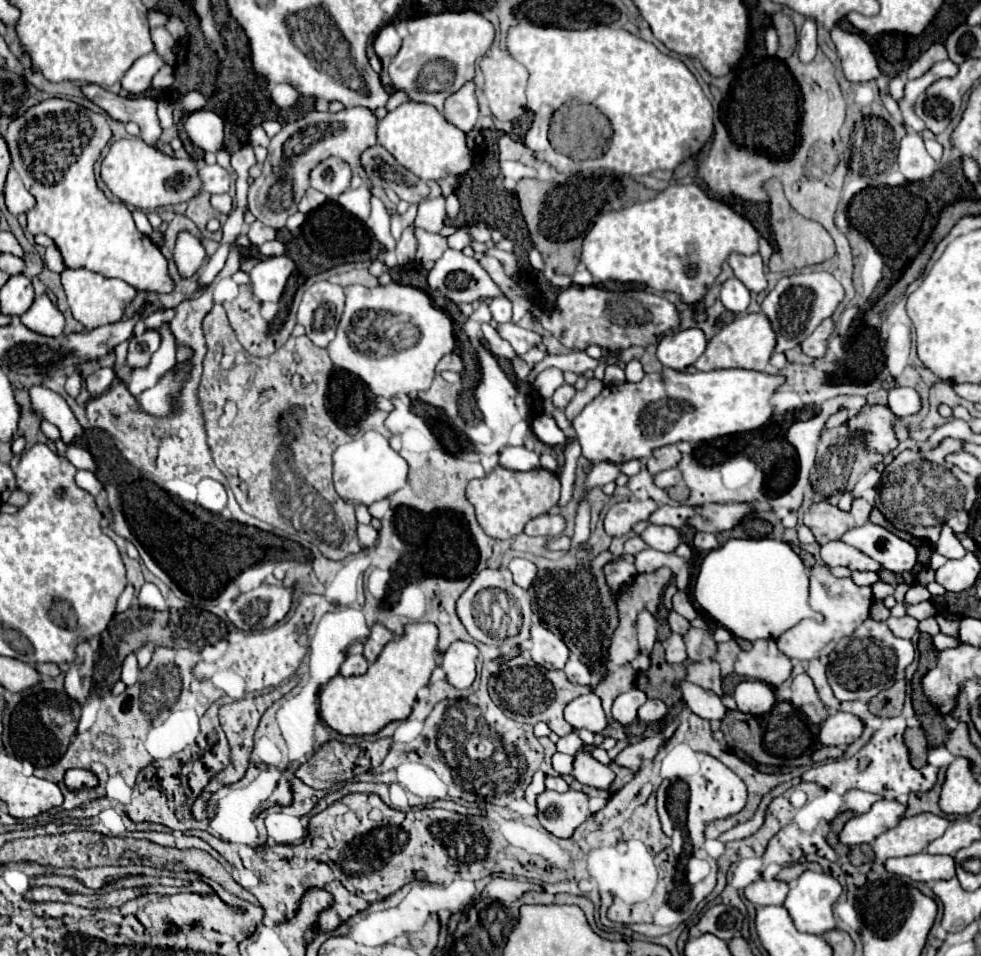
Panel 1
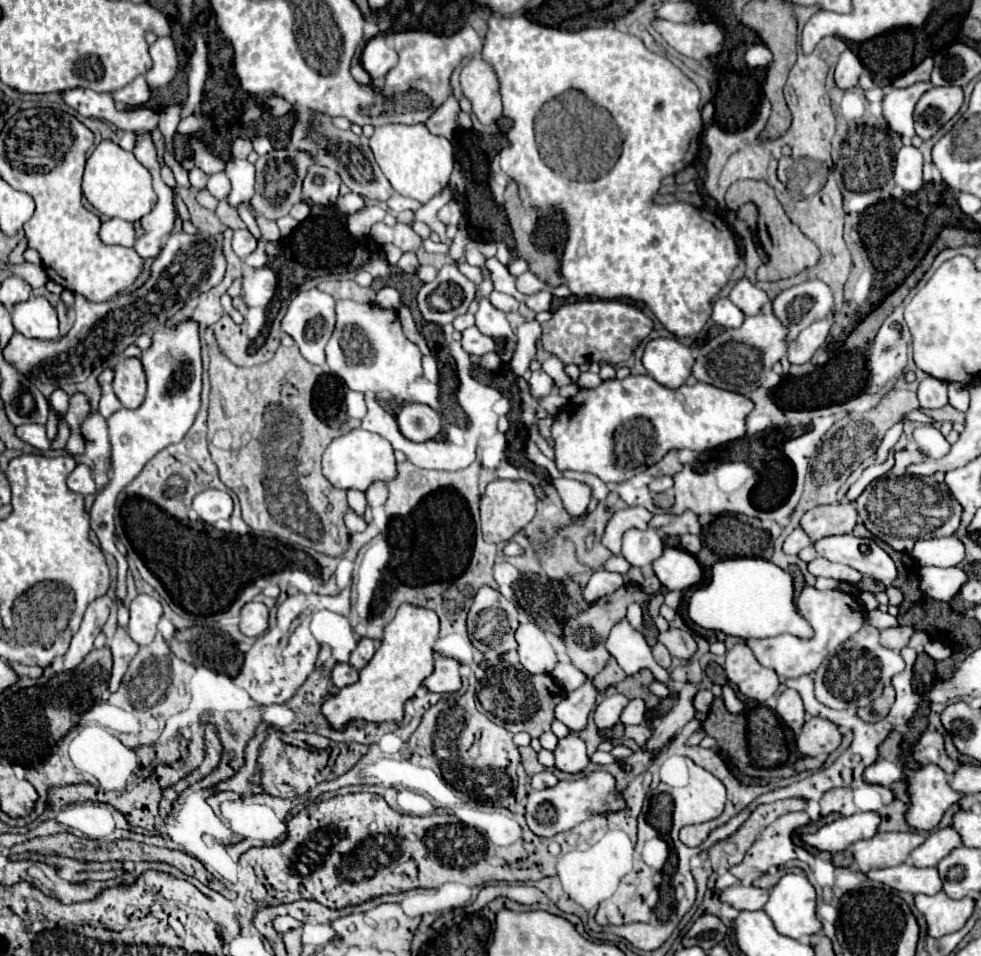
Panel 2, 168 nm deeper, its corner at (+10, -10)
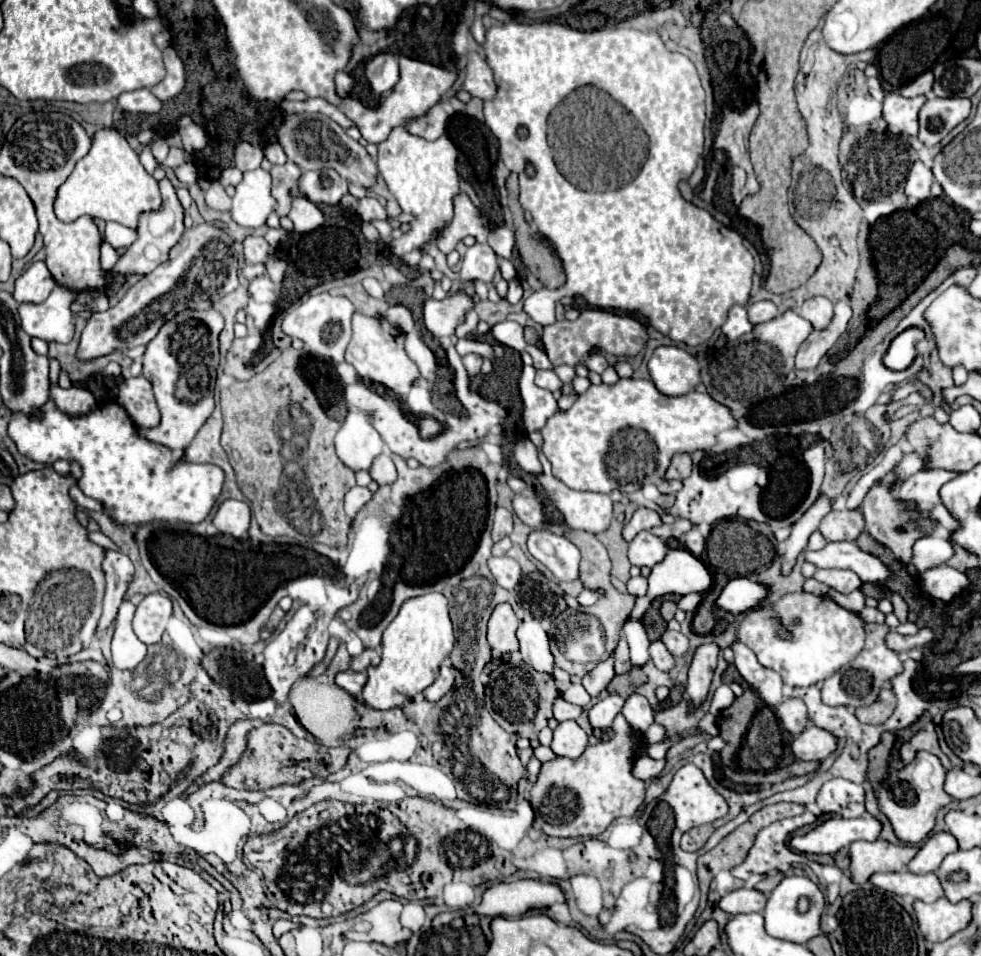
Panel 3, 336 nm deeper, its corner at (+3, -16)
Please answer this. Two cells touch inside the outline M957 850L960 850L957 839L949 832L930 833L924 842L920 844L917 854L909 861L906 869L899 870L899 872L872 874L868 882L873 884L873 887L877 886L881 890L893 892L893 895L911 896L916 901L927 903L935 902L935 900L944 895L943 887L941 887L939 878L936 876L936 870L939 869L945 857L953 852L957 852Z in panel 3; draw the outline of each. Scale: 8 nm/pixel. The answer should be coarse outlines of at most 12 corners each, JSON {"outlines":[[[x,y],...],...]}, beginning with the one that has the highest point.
{"outlines":[[[949,832],[930,833],[906,869],[936,873],[944,858],[960,850]],[[936,873],[872,874],[873,887],[935,902],[944,895]]]}

